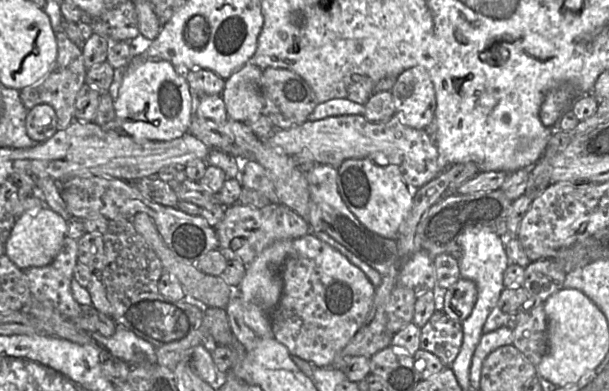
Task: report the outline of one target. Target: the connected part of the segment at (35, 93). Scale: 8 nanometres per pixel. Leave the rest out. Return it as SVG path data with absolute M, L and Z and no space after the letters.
M63 30L55 33L57 43L57 57L46 76L35 84L20 90L23 105L30 110L38 104L49 104L53 107L57 117L57 130L68 127L74 118L74 108L77 95L85 84L86 67L82 55L82 47L74 44Z

